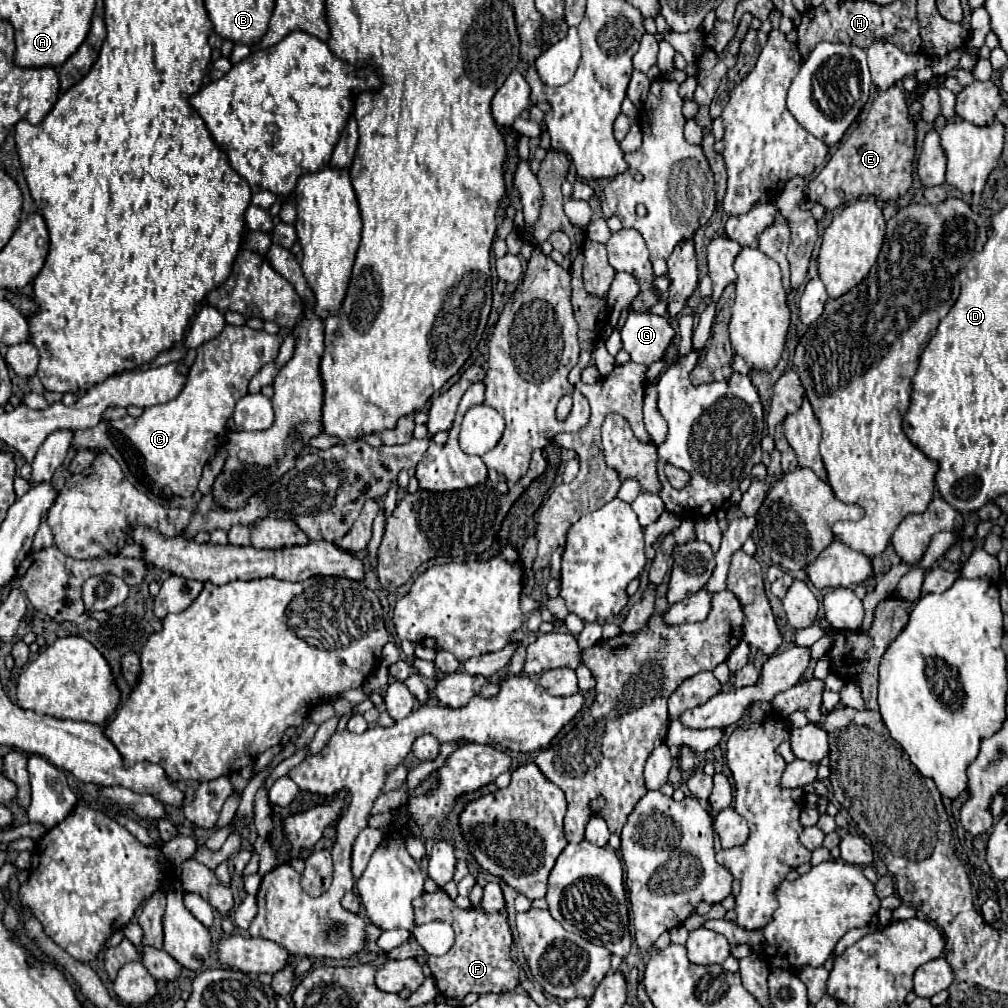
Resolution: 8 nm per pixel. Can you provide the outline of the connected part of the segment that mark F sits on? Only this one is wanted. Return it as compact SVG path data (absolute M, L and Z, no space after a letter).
M443 889L423 893L419 899L415 899L413 907L417 925L429 921L449 921L455 929L455 945L441 957L429 957L429 969L441 995L463 999L467 993L507 993L519 985L519 969L515 969L515 961L511 957L513 937L503 913L459 909Z

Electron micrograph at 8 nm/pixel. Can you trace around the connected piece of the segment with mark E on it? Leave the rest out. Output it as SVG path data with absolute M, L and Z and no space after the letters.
M895 85L887 91L877 91L869 113L849 137L837 147L827 165L807 183L807 197L821 203L825 211L833 211L863 195L875 195L877 199L899 199L911 187L913 157L915 157L915 123L909 115L905 93Z

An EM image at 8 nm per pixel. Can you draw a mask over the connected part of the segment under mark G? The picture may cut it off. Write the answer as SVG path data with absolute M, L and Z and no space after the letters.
M631 313L621 329L623 349L631 355L631 361L645 365L661 359L673 335L671 323L651 313Z

